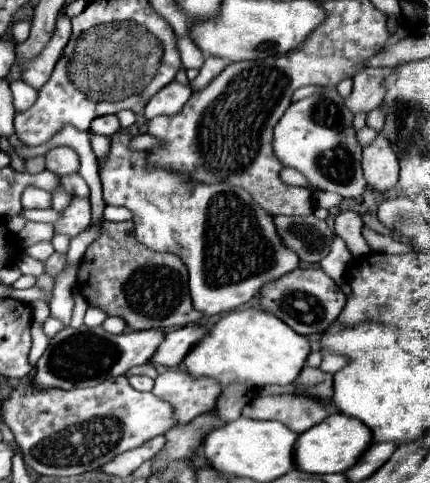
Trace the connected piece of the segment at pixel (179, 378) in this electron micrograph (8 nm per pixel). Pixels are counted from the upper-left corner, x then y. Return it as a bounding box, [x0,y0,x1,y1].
[153,370,223,424]

